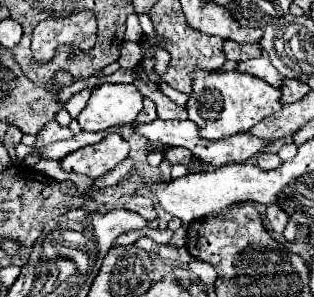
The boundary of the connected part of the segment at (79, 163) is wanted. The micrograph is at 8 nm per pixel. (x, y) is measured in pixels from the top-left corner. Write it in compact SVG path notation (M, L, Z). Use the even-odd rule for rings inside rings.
M107 134L101 142L75 150L61 160L63 170L79 172L89 178L99 178L113 170L119 162L129 156L129 144L121 134Z

